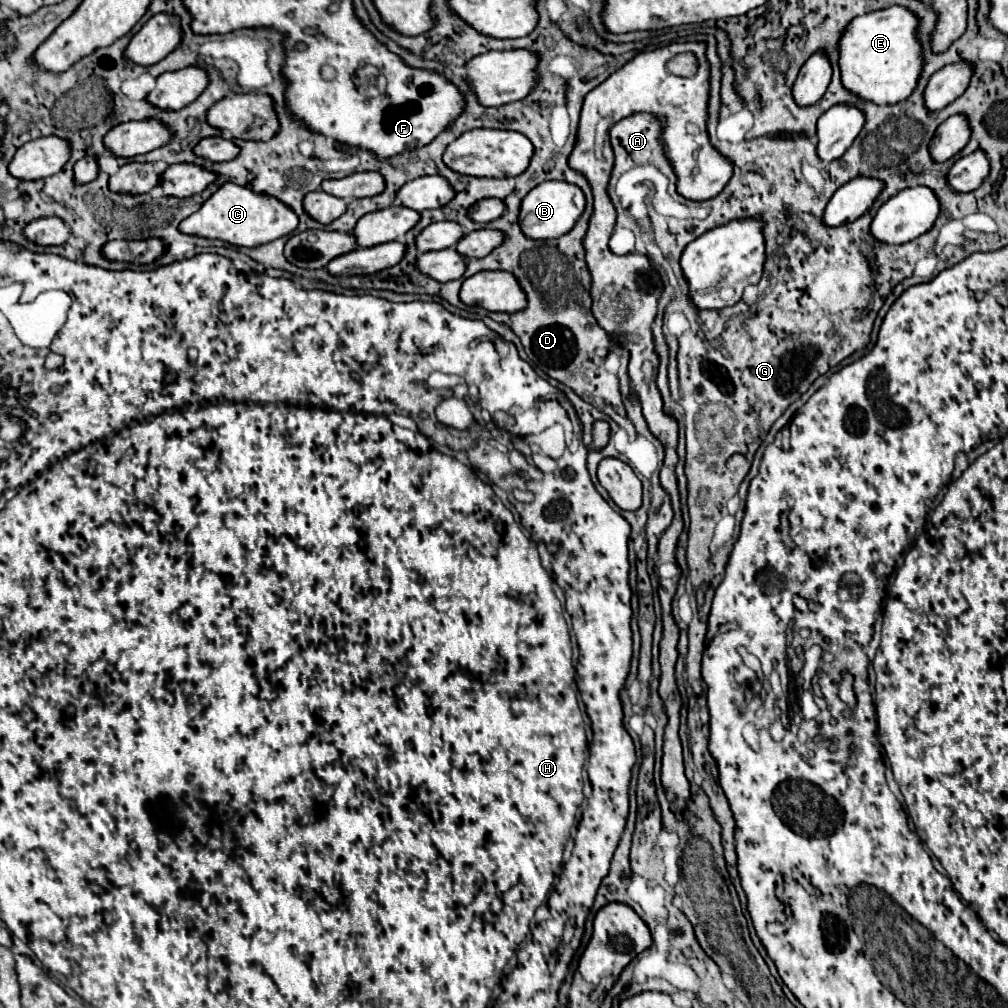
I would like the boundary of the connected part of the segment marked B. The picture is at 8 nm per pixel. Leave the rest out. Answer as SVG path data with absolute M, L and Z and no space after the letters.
M558 180L542 182L536 188L532 188L520 204L520 216L518 216L520 230L524 232L524 236L532 240L560 238L572 230L572 226L584 212L584 206L586 206L586 200L578 186L568 184L568 182L558 182Z

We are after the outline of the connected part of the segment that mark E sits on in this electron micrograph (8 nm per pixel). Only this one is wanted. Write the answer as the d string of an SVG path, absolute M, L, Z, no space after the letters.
M902 6L856 16L848 28L844 28L844 36L838 44L842 86L848 92L880 106L906 100L922 72L922 50L916 38L916 26L918 18Z

